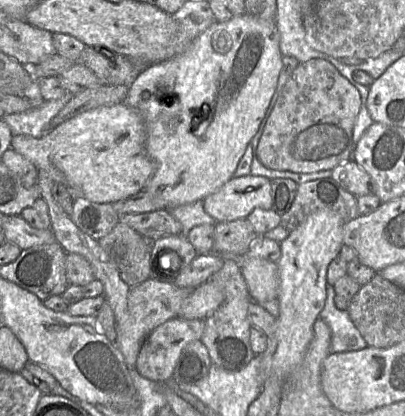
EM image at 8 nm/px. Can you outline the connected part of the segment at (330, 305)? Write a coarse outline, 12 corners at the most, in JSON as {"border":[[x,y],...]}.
{"border":[[327,284],[319,318],[331,330],[330,353],[357,351],[368,344],[347,309],[336,308]]}

